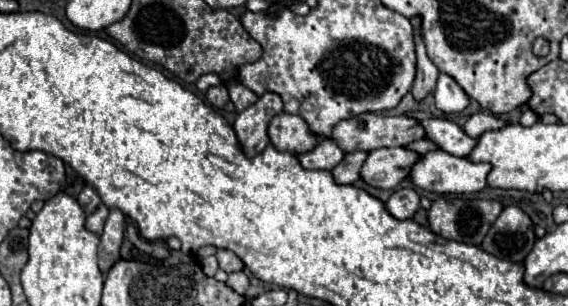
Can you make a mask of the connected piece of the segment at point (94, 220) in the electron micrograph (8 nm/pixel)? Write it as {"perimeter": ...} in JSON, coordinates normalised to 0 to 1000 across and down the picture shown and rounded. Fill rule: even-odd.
{"perimeter":[[[178,663],[171,683],[167,683],[167,696],[160,696],[157,709],[153,709],[153,748],[160,748],[164,761],[178,761],[181,755],[181,729],[185,729],[185,716],[188,716],[188,696],[192,696],[192,683]]]}

